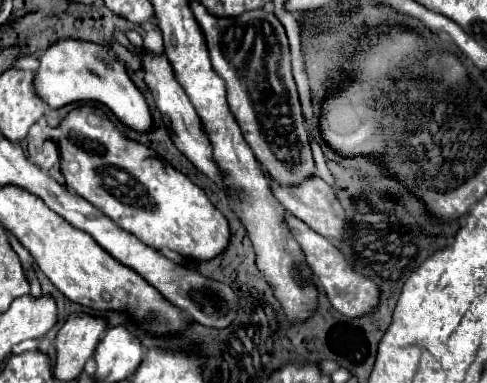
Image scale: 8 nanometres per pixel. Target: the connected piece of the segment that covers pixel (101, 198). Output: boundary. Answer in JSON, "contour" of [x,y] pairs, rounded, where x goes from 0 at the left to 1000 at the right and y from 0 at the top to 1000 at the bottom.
{"contour":[[[177,277],[152,282],[144,298],[131,303],[119,329],[127,355],[115,366],[115,376],[123,397],[123,444],[131,454],[136,486],[172,522],[181,522],[189,538],[197,538],[205,554],[214,554],[251,601],[275,611],[300,642],[349,648],[374,668],[390,668],[402,679],[431,679],[448,668],[472,627],[468,580],[439,543],[419,496],[394,480],[390,465],[366,449],[353,428],[329,418],[329,407],[320,407],[304,381],[259,360],[226,308],[214,313],[214,324],[201,334],[185,329],[181,298],[185,287]]]}

